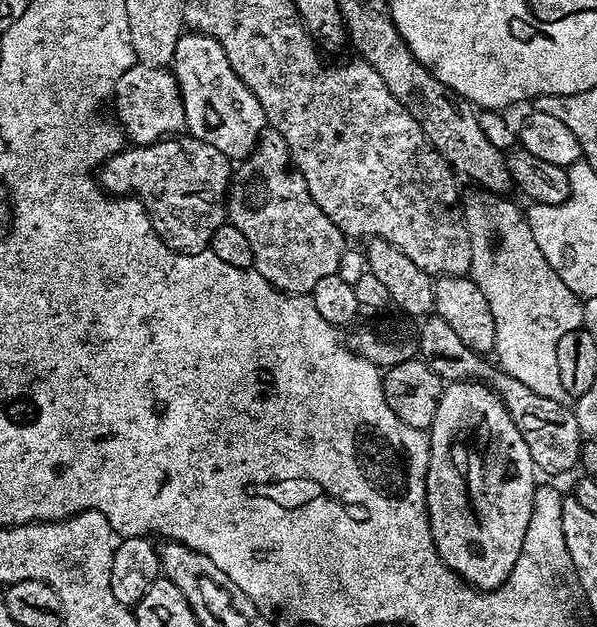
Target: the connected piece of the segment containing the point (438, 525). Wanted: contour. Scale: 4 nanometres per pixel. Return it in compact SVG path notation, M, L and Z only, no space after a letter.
M455 381L442 388L439 411L428 435L429 522L437 550L475 588L498 589L511 575L523 551L523 539L533 515L533 500L539 495L537 464L531 459L531 451L527 451L527 443L519 435L519 427L515 427L501 396L479 381Z

